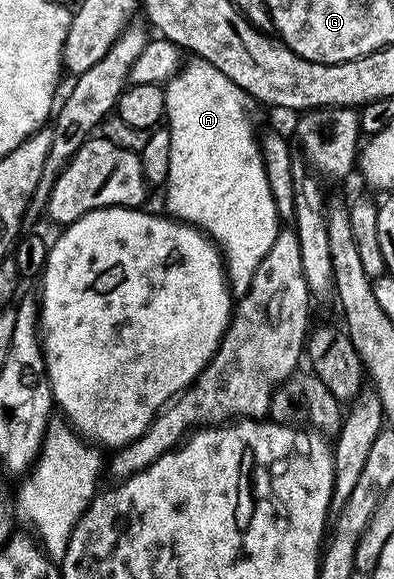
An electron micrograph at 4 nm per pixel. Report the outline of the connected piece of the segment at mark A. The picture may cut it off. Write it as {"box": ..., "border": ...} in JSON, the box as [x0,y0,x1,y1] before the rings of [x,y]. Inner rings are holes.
{"box":[164,56,280,291],"border":[[[191,56],[189,60],[190,62],[187,65],[185,62],[178,72],[169,78],[164,85],[164,125],[168,130],[169,138],[169,145],[166,151],[166,175],[164,178],[164,184],[166,184],[166,205],[170,208],[172,216],[179,217],[179,222],[193,225],[195,229],[205,234],[217,246],[221,256],[224,258],[224,270],[229,284],[235,290],[245,291],[250,288],[250,280],[254,277],[254,270],[258,268],[259,263],[265,259],[270,250],[270,241],[272,239],[270,228],[280,223],[280,216],[276,209],[273,195],[269,191],[269,183],[265,173],[266,164],[263,161],[256,137],[254,141],[254,129],[250,126],[249,115],[246,114],[246,104],[248,104],[246,94],[242,90],[237,89],[223,73],[216,71],[216,67],[212,67],[212,63],[208,63],[202,57]]]}

